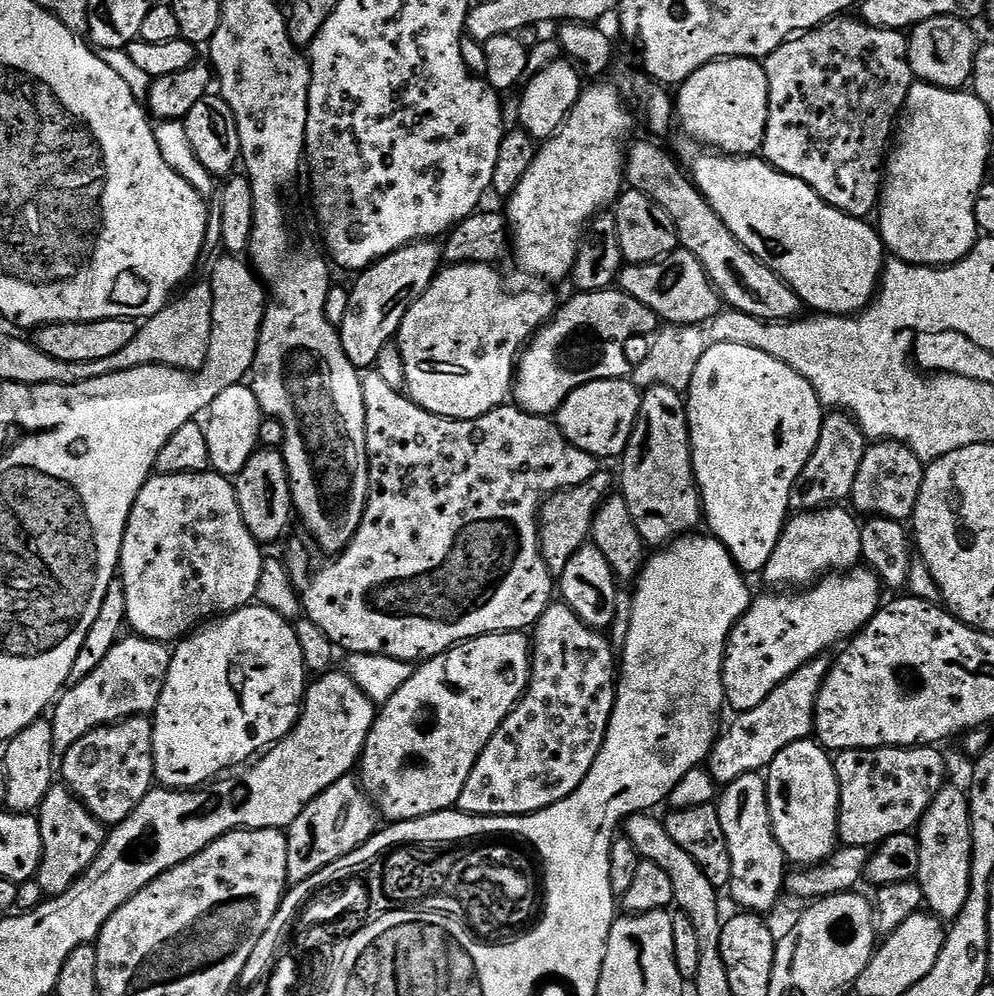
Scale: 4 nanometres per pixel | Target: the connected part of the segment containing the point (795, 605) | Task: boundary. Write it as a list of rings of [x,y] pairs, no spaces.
[[[857,566],[849,571],[842,572],[839,574],[829,574],[816,581],[815,584],[811,585],[801,596],[795,596],[795,591],[792,590],[776,590],[773,596],[760,596],[757,595],[751,606],[746,610],[746,614],[742,614],[742,618],[732,627],[732,633],[728,635],[728,645],[724,651],[724,673],[722,674],[722,682],[724,683],[724,698],[727,707],[733,708],[733,713],[739,714],[742,712],[749,712],[754,710],[754,706],[758,706],[765,698],[778,687],[781,682],[786,678],[790,678],[798,671],[798,669],[804,664],[810,664],[818,656],[823,656],[832,648],[836,643],[839,645],[841,642],[847,641],[849,638],[856,635],[864,625],[874,618],[874,614],[882,607],[882,599],[880,600],[880,592],[882,593],[882,585],[879,578],[874,575],[873,572],[867,566]]]

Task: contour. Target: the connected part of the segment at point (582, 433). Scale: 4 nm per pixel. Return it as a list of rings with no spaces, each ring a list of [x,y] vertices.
[[[628,378],[586,382],[564,399],[554,419],[564,437],[578,446],[578,450],[586,450],[586,454],[595,456],[600,462],[611,456],[620,458],[636,425],[641,395],[641,389]]]

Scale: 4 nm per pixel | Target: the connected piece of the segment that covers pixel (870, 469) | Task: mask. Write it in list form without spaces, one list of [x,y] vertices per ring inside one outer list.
[[[900,440],[869,443],[862,458],[862,466],[858,466],[858,478],[854,478],[851,507],[857,513],[864,512],[865,517],[885,516],[890,520],[907,521],[918,502],[918,490],[922,490],[925,467],[925,461],[919,460],[914,450],[910,450]]]

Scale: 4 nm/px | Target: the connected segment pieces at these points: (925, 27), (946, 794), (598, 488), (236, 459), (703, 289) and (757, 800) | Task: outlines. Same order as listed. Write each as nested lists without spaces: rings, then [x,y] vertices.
[[[939,16],[911,29],[908,36],[908,64],[912,67],[913,77],[939,88],[963,89],[971,81],[972,69],[976,66],[978,43],[972,27],[969,21],[953,16]]]
[[[952,782],[938,790],[934,802],[921,818],[915,833],[918,842],[918,874],[916,883],[922,886],[927,911],[941,922],[951,922],[962,914],[966,898],[970,894],[970,870],[972,869],[972,835],[970,834],[970,810],[965,789],[955,788]]]
[[[604,470],[597,471],[594,478],[582,482],[577,488],[567,488],[564,492],[555,492],[540,506],[540,553],[544,555],[546,566],[554,578],[559,578],[566,570],[566,562],[584,544],[589,543],[592,535],[594,514],[614,488],[614,476]]]
[[[247,383],[231,384],[226,386],[226,390],[222,390],[222,394],[218,394],[218,398],[214,398],[214,402],[206,410],[207,416],[204,433],[206,446],[210,446],[211,471],[234,478],[258,451],[262,419],[258,398]]]
[[[677,250],[662,260],[656,260],[653,264],[628,264],[620,269],[618,281],[619,291],[625,292],[630,298],[646,305],[650,311],[655,312],[661,321],[668,324],[699,324],[707,325],[720,311],[722,301],[716,293],[716,288],[710,282],[706,270],[702,270],[702,262],[690,252]]]
[[[751,772],[750,774],[742,774],[742,778],[734,778],[734,782],[723,785],[722,791],[718,796],[718,803],[715,805],[718,818],[722,822],[722,834],[726,834],[726,850],[730,850],[730,882],[728,883],[726,892],[727,895],[732,895],[732,900],[737,904],[737,909],[753,914],[768,914],[772,907],[776,904],[776,899],[779,898],[780,892],[785,891],[786,888],[786,861],[784,859],[784,851],[782,846],[778,846],[778,842],[774,838],[774,830],[770,822],[770,806],[768,805],[768,781],[759,772]]]

